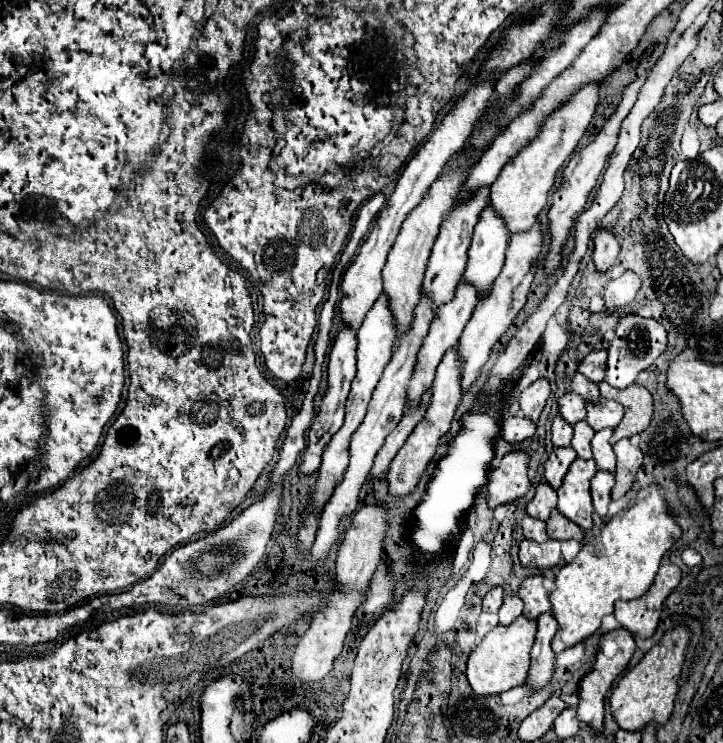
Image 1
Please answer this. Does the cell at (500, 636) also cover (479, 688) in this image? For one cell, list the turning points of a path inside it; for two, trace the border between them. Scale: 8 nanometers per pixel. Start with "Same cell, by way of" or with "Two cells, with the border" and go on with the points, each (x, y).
Same cell, by way of (501, 665)

